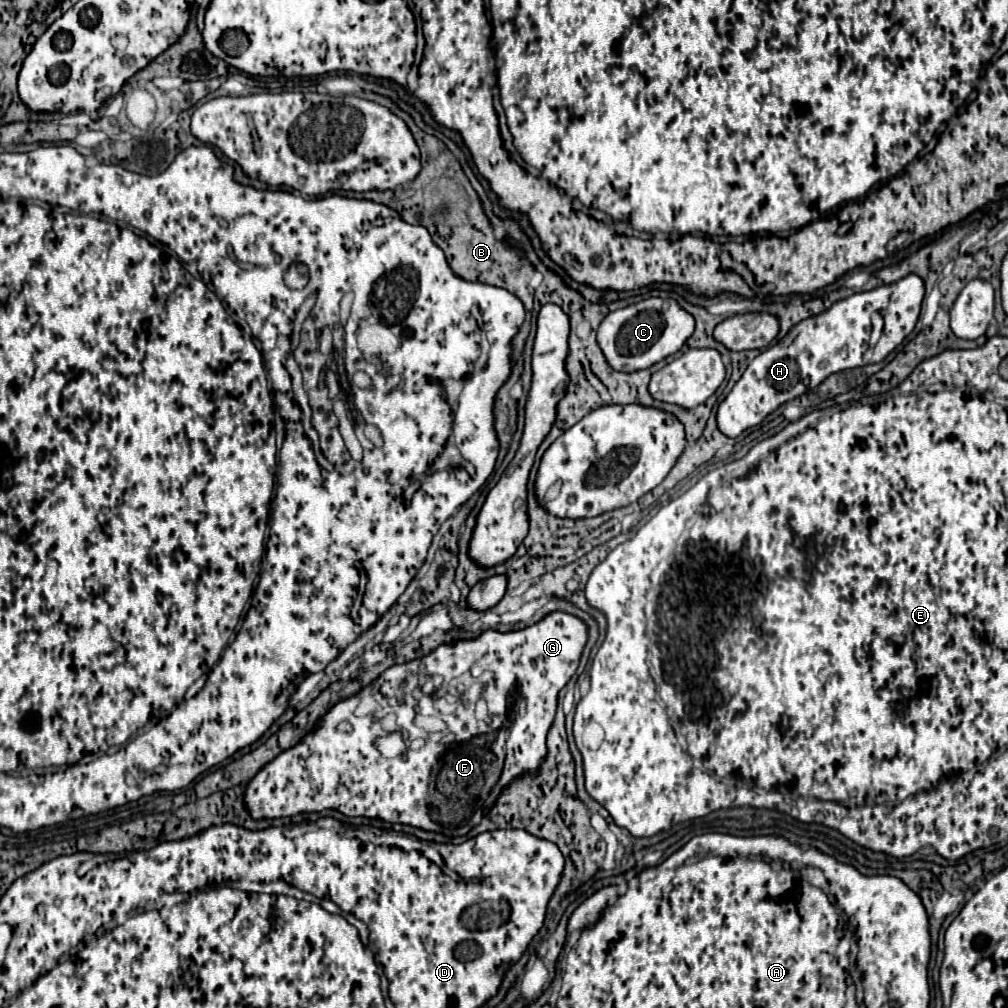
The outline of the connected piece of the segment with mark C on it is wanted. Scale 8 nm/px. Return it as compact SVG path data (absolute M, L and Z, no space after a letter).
M651 296L647 300L629 304L609 312L597 330L597 342L607 362L621 372L649 368L663 358L675 354L695 330L695 318L673 298Z

